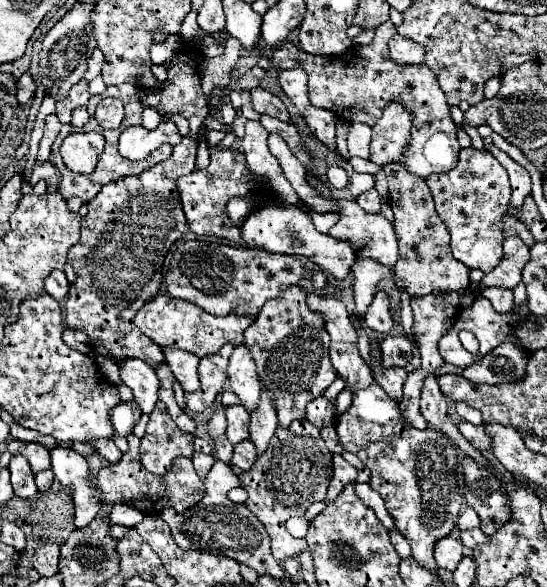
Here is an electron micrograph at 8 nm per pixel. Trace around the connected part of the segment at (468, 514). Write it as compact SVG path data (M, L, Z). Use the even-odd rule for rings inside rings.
M464 507L460 519L458 519L458 529L466 531L466 529L476 529L480 527L480 517L476 515L476 511L472 507Z

